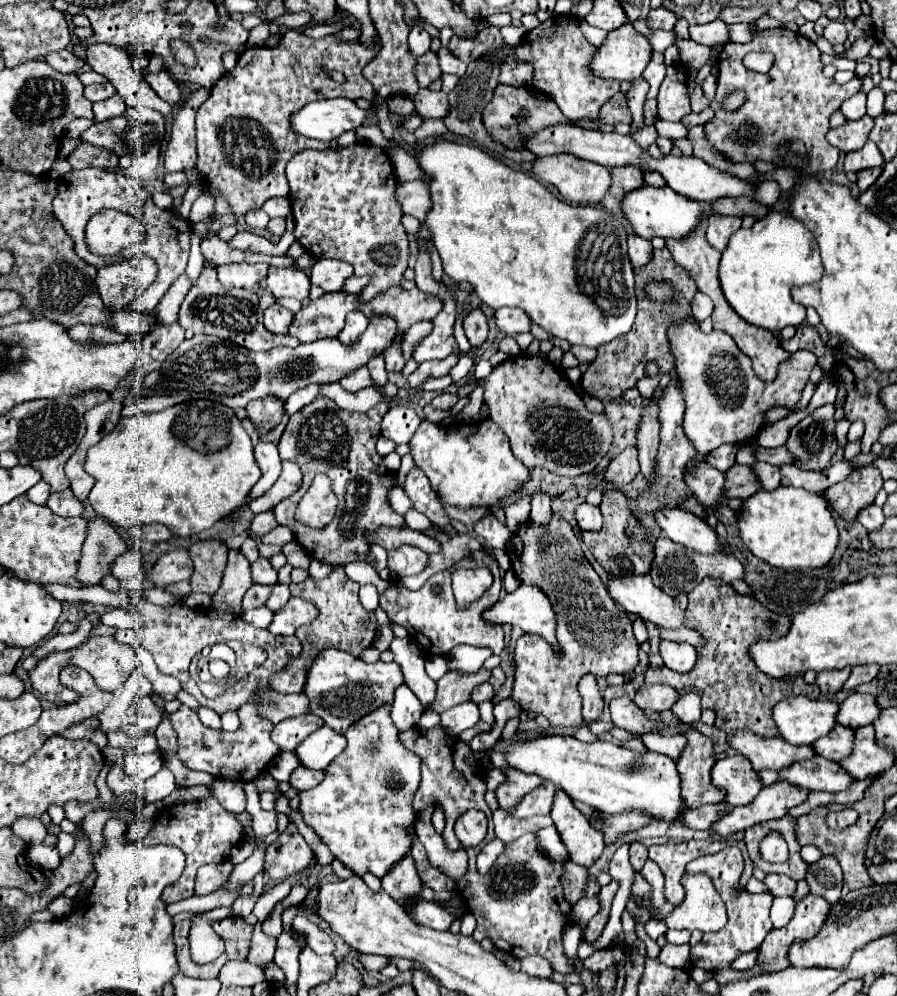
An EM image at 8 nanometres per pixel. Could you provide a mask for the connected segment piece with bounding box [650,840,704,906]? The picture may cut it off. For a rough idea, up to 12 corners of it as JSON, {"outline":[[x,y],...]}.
{"outline":[[690,842],[650,846],[650,860],[666,878],[666,900],[678,906],[684,898],[680,878],[686,864],[702,854]]}

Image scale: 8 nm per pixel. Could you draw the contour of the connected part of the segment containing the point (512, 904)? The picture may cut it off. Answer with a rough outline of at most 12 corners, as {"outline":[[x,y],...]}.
{"outline":[[536,834],[510,842],[486,876],[464,848],[456,880],[474,940],[574,974],[562,932],[564,862]]}

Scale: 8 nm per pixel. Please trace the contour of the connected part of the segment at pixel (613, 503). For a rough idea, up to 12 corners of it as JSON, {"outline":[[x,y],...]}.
{"outline":[[604,492],[600,532],[582,532],[610,574],[648,574],[654,548],[628,498]]}

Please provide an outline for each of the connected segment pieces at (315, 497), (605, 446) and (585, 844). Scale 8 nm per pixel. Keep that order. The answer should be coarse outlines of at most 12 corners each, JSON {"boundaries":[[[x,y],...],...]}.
{"boundaries":[[[318,474],[298,502],[294,518],[332,520],[338,502],[330,480]],[[514,356],[484,380],[524,466],[576,478],[612,444],[560,370]],[[556,792],[550,816],[568,860],[590,868],[602,834]]]}

